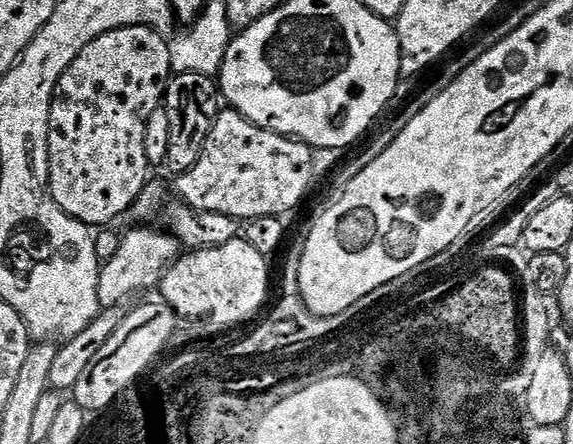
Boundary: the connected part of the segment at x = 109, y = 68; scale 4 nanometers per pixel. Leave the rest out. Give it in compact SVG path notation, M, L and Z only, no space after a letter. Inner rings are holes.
M148 26L117 28L113 32L105 32L101 36L97 36L97 40L93 40L89 44L85 44L85 48L81 48L77 60L73 60L73 64L69 64L69 68L61 76L49 108L49 140L47 141L49 148L49 188L53 200L65 213L89 227L107 228L115 224L113 222L117 221L122 214L126 215L130 211L131 205L139 199L149 181L149 175L147 175L149 163L145 156L145 124L149 120L149 116L153 116L153 112L160 109L165 98L167 84L172 77L173 71L167 38L158 34L156 30L149 29Z

